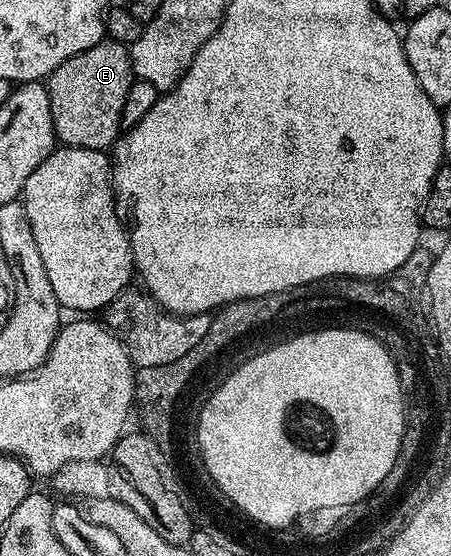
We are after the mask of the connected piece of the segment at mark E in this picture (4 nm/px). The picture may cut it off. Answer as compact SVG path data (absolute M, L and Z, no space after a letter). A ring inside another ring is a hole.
M109 38L56 66L48 87L57 143L97 152L113 149L123 131L124 98L128 98L131 83L129 47Z

